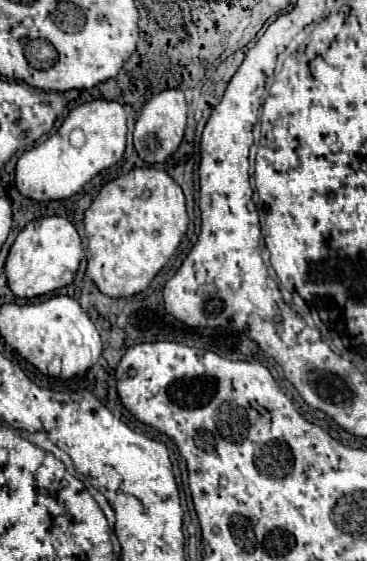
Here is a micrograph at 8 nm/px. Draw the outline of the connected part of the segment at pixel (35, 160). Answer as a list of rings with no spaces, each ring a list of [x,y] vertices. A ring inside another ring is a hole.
[[[94,99],[68,113],[62,127],[38,147],[24,151],[16,163],[16,189],[34,201],[68,199],[100,171],[118,163],[126,149],[126,111],[118,101]],[[70,135],[84,135],[80,147],[72,145]]]

